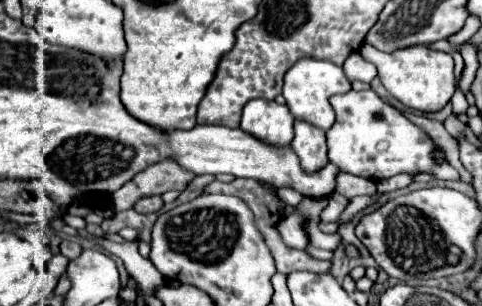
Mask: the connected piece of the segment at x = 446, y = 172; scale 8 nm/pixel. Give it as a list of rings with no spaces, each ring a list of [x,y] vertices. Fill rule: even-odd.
[[[373,90],[365,92],[347,92],[333,96],[331,106],[337,114],[335,124],[327,132],[327,146],[329,146],[329,162],[333,162],[339,170],[369,178],[379,182],[383,178],[391,178],[395,174],[431,174],[439,180],[459,180],[459,172],[447,162],[447,158],[437,160],[439,146],[405,118],[397,108],[383,102]]]

